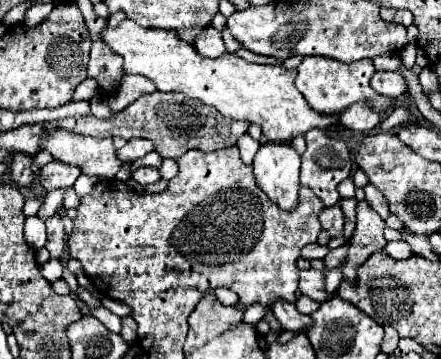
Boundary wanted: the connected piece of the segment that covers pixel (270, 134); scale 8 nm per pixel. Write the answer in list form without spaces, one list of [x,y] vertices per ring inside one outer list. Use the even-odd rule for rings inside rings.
[[[124,19],[118,27],[104,27],[100,39],[114,53],[124,57],[124,71],[148,77],[158,91],[178,91],[190,99],[214,107],[230,119],[242,119],[260,125],[262,137],[274,143],[288,143],[292,137],[304,135],[318,127],[326,129],[338,123],[336,115],[320,115],[308,107],[302,93],[296,89],[296,69],[288,71],[280,65],[248,63],[234,53],[224,53],[216,59],[202,59],[196,55],[192,43],[184,43],[178,31],[144,29],[132,19]]]

